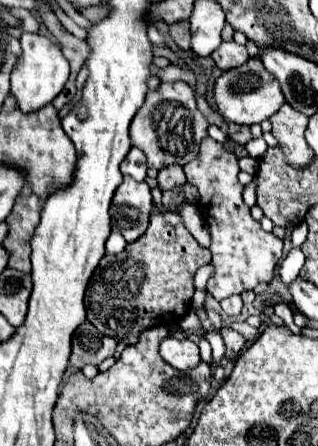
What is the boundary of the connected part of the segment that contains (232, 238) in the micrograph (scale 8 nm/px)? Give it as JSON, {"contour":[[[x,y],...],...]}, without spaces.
{"contour":[[[207,136],[201,142],[197,158],[185,164],[183,170],[187,182],[199,190],[199,208],[209,224],[211,234],[209,250],[213,254],[211,264],[215,270],[207,282],[207,292],[215,300],[223,300],[231,294],[253,290],[261,282],[271,282],[275,264],[283,254],[283,240],[277,238],[273,232],[265,232],[261,224],[251,218],[249,206],[241,198],[243,186],[237,180],[237,156],[225,144],[215,142]]]}

